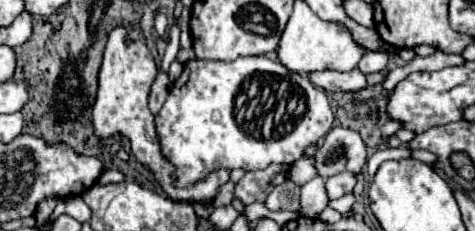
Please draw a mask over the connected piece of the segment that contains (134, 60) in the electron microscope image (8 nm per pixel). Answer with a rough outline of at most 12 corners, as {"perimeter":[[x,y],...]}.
{"perimeter":[[109,33],[93,105],[95,135],[121,133],[161,189],[183,203],[213,203],[229,169],[173,187],[153,113],[157,65],[143,41]]}

